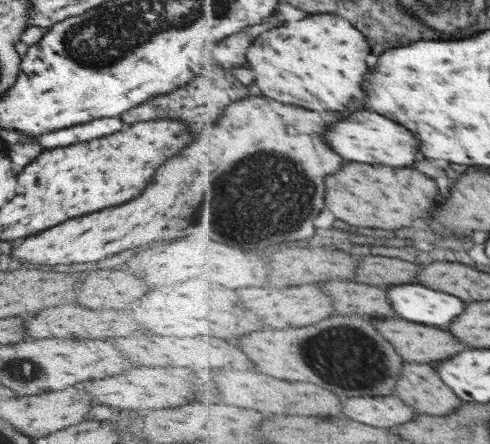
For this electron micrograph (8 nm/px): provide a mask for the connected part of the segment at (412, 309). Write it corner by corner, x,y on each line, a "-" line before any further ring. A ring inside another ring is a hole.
419,284
391,285
387,296
391,296
391,306
405,320
449,326
463,310
465,304
451,294
437,292

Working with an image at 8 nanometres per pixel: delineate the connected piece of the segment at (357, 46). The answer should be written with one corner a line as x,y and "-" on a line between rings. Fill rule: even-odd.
315,14
261,34
249,48
249,66
257,86
269,98
319,112
327,110
327,104
329,110
345,110
355,100
365,98
363,82
369,72
369,54
365,36
349,20

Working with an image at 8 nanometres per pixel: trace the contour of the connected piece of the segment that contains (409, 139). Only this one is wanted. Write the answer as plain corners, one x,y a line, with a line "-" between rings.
357,110
339,124
331,124
327,130
327,144
335,148
345,160
367,162
367,164
387,164
387,166
411,166
417,162
417,138
401,124
369,110

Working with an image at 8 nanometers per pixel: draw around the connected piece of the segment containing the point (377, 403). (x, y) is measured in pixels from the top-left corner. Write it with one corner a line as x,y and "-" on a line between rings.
377,396
377,398
349,398
343,402
343,412
357,422
369,426
389,428
395,424
405,424
417,416
417,412
401,402
397,396

